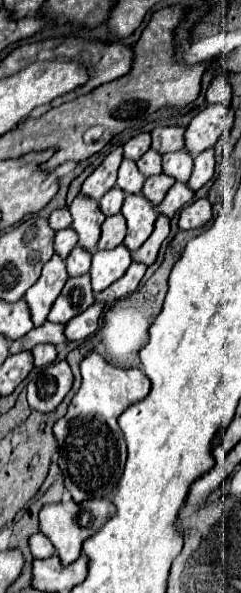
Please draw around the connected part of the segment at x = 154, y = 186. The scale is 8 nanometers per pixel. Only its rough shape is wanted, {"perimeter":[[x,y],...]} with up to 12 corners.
{"perimeter":[[149,177],[141,193],[153,205],[165,199],[171,177]]}

